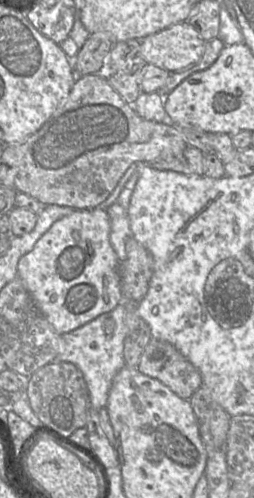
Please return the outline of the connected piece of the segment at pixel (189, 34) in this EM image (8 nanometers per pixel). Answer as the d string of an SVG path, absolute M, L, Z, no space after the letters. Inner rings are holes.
M188 21L174 24L138 40L144 59L170 73L197 64L205 52L206 44Z

